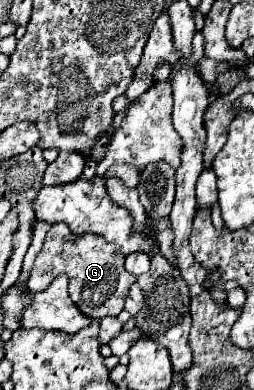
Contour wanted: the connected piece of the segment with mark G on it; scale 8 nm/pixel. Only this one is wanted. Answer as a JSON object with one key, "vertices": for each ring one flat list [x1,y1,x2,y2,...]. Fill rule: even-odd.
{"vertices":[[53,224,45,236,43,248,35,258,31,278,27,282,29,292,45,290,51,282,67,272,69,276,69,296,77,308,89,318,117,316,123,310,123,300,129,286,137,280,125,270,125,256,117,252,115,244,109,244,99,234,73,234,67,224]]}

